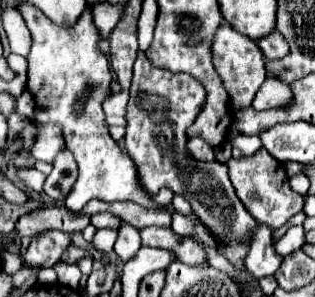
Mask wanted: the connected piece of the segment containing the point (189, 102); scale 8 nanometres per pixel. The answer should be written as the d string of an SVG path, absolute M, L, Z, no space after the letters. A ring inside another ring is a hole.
M145 51L137 53L131 99L127 105L127 133L125 147L131 159L141 171L141 183L149 193L157 193L161 187L173 189L173 193L185 195L193 211L205 221L205 225L217 237L241 237L245 229L253 229L257 221L247 213L227 175L227 165L213 161L187 159L187 127L195 121L205 103L205 87L187 73L169 73L155 67Z

